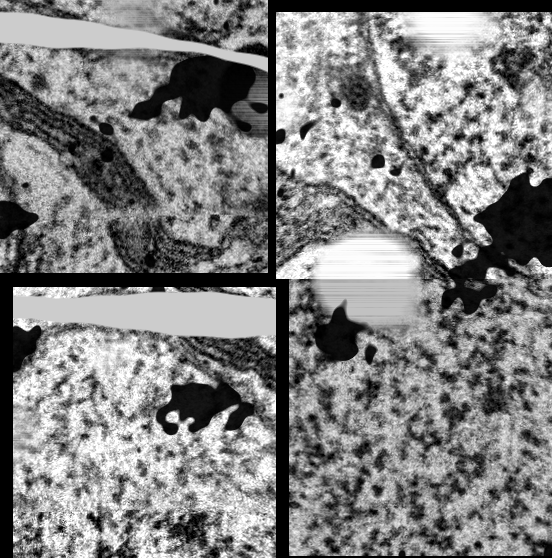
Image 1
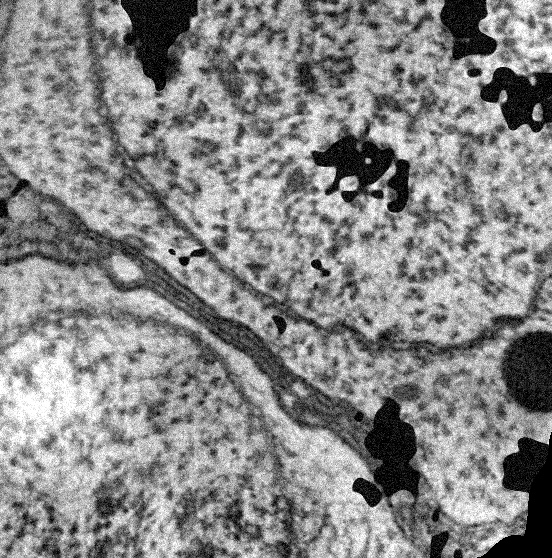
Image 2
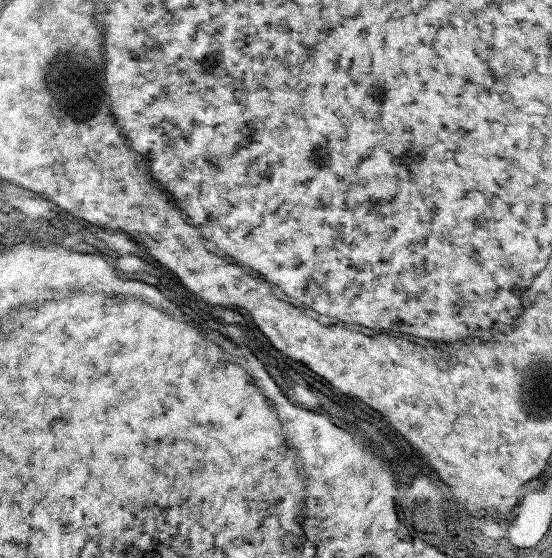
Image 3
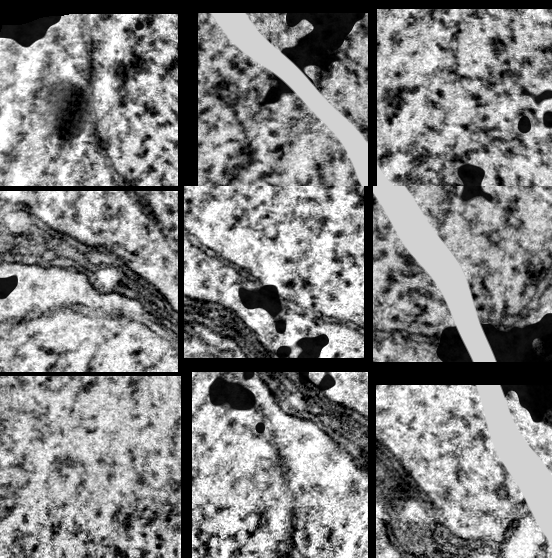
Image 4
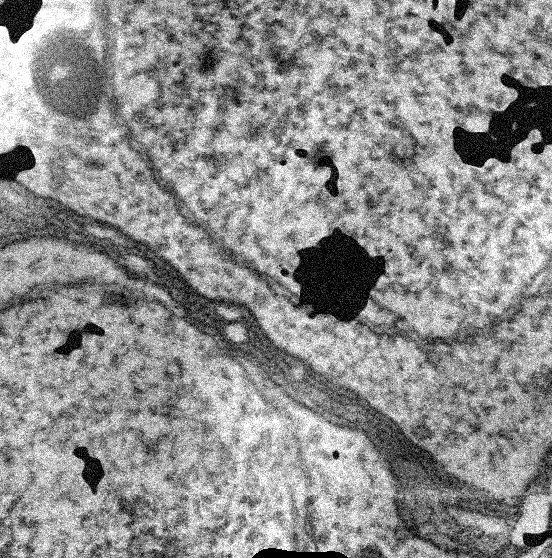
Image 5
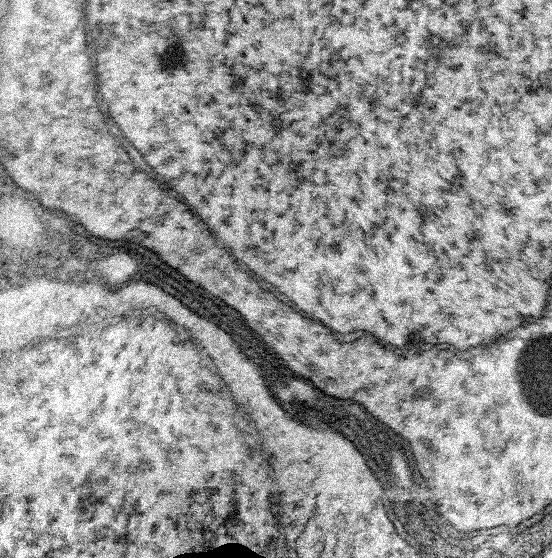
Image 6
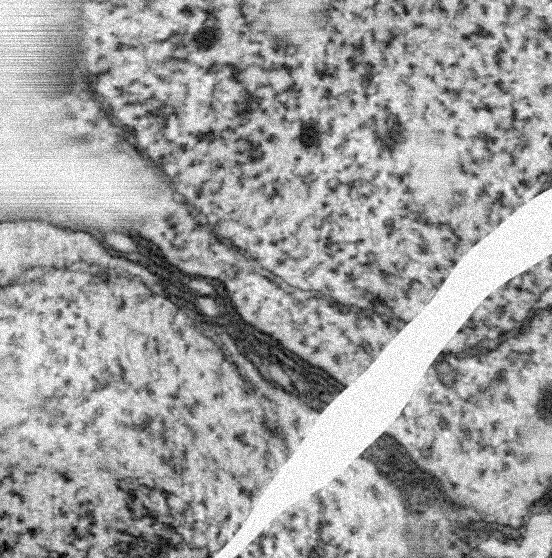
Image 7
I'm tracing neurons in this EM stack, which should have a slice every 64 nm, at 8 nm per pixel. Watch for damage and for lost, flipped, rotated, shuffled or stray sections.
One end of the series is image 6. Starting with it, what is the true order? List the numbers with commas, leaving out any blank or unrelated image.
6, 2, 1, 4, 3, 7, 5

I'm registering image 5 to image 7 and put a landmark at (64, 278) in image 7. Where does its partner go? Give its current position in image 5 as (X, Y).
(76, 298)

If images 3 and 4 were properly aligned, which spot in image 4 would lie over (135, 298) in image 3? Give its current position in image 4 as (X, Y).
(116, 311)

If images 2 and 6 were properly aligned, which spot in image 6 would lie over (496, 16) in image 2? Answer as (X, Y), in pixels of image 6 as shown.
(478, 18)

